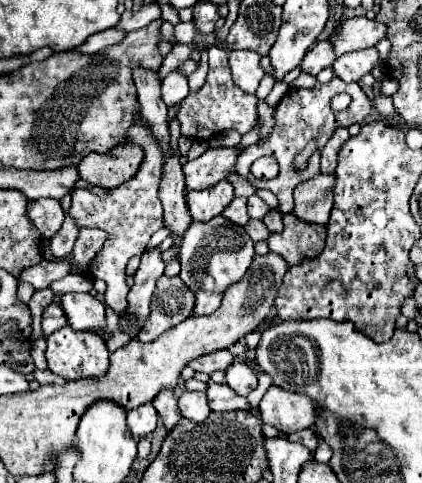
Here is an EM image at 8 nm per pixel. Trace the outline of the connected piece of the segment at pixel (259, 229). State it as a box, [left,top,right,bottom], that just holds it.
[244,220,270,240]

